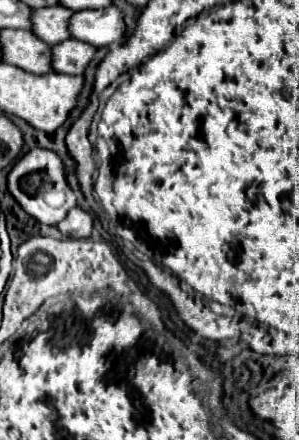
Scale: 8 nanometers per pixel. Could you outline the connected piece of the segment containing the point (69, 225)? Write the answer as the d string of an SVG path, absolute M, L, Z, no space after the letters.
M72 208L66 220L58 224L58 230L70 238L90 238L92 228L94 228L94 216L84 208Z

